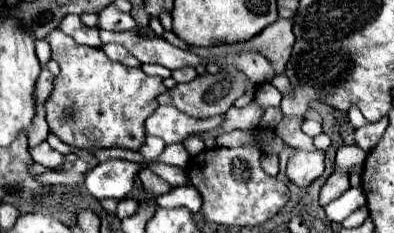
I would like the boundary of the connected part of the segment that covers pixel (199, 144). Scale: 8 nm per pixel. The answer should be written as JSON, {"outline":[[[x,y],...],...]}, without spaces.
{"outline":[[[190,136],[188,140],[186,140],[186,144],[184,144],[184,148],[188,150],[188,154],[194,158],[194,156],[198,156],[200,152],[204,152],[206,148],[204,148],[204,140],[200,138],[200,136]]]}

